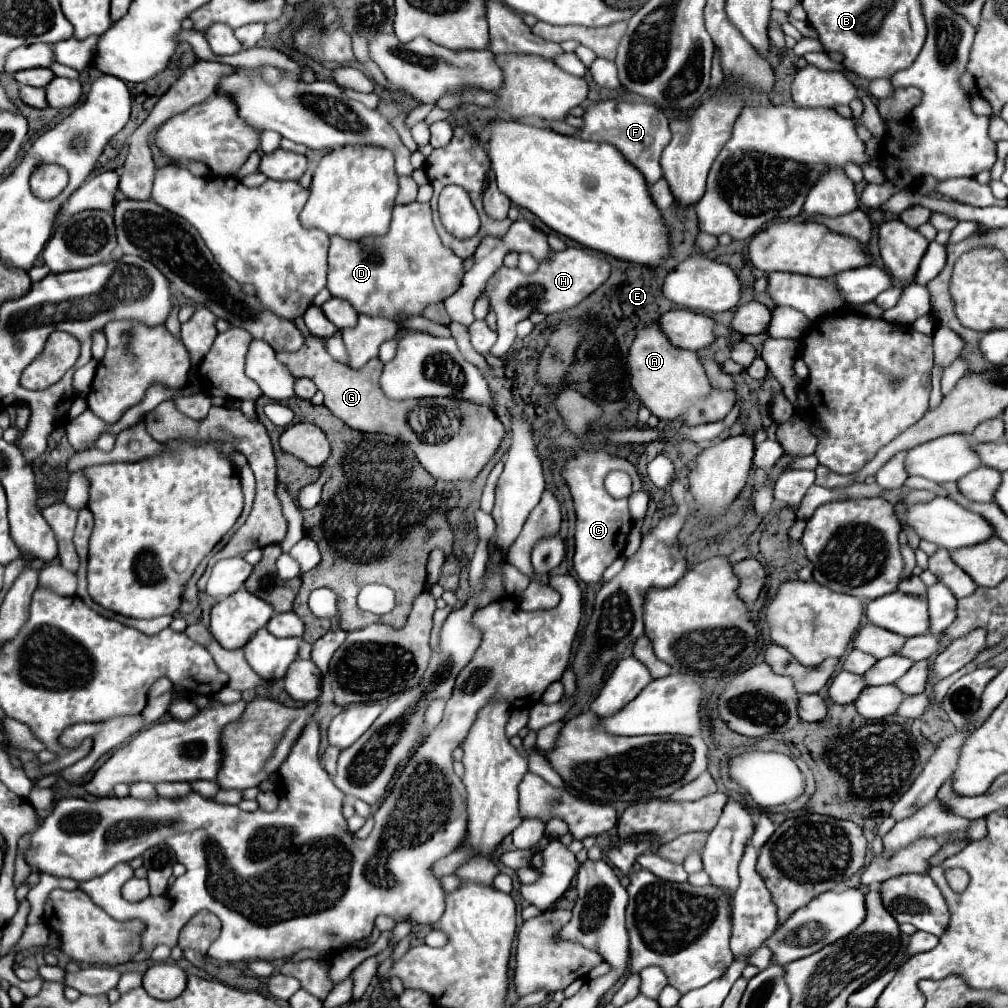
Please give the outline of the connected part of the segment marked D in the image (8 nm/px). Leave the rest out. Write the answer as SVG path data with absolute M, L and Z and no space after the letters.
M430 204L396 206L390 230L378 240L350 244L330 238L328 290L332 296L348 300L358 314L382 316L398 324L412 316L422 316L430 304L440 304L452 296L460 288L462 276L464 260L440 242L432 224Z

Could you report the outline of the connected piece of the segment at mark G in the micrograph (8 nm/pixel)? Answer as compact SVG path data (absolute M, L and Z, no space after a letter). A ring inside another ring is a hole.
M308 338L298 352L280 352L276 358L294 378L310 378L324 394L324 406L350 428L362 432L384 432L406 442L434 480L474 482L506 438L506 428L492 412L458 398L388 400L378 384L384 368L378 358L372 358L360 370L352 370L346 364L336 362L326 352L320 338Z

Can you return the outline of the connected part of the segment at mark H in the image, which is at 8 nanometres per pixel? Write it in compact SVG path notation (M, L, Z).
M570 246L564 252L554 252L554 260L540 264L538 272L532 276L522 274L518 268L502 266L488 282L484 292L490 298L490 308L498 316L498 346L490 348L490 356L502 358L508 354L508 348L512 346L514 326L518 324L518 320L528 318L528 314L534 310L552 314L564 308L572 308L580 304L596 288L600 288L608 280L608 276L610 276L610 264L606 264L604 258L588 254L588 250L576 246Z

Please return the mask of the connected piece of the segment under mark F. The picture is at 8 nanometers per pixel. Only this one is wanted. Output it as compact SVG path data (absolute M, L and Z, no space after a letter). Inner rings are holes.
M604 100L592 104L586 108L584 128L580 132L580 138L616 146L618 152L644 176L648 186L662 178L660 156L666 144L670 142L670 130L668 130L666 114L654 104L634 104L634 102L616 102L616 100Z

